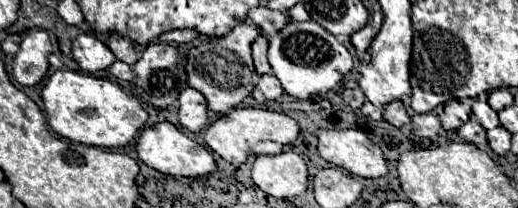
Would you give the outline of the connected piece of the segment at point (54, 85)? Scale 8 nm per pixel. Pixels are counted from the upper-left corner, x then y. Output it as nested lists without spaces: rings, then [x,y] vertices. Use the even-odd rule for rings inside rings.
[[[70,69],[54,71],[48,77],[42,89],[42,101],[52,131],[60,137],[66,137],[82,145],[108,149],[124,147],[136,137],[138,129],[148,121],[148,113],[142,109],[140,101],[136,97],[126,95],[118,83]]]

